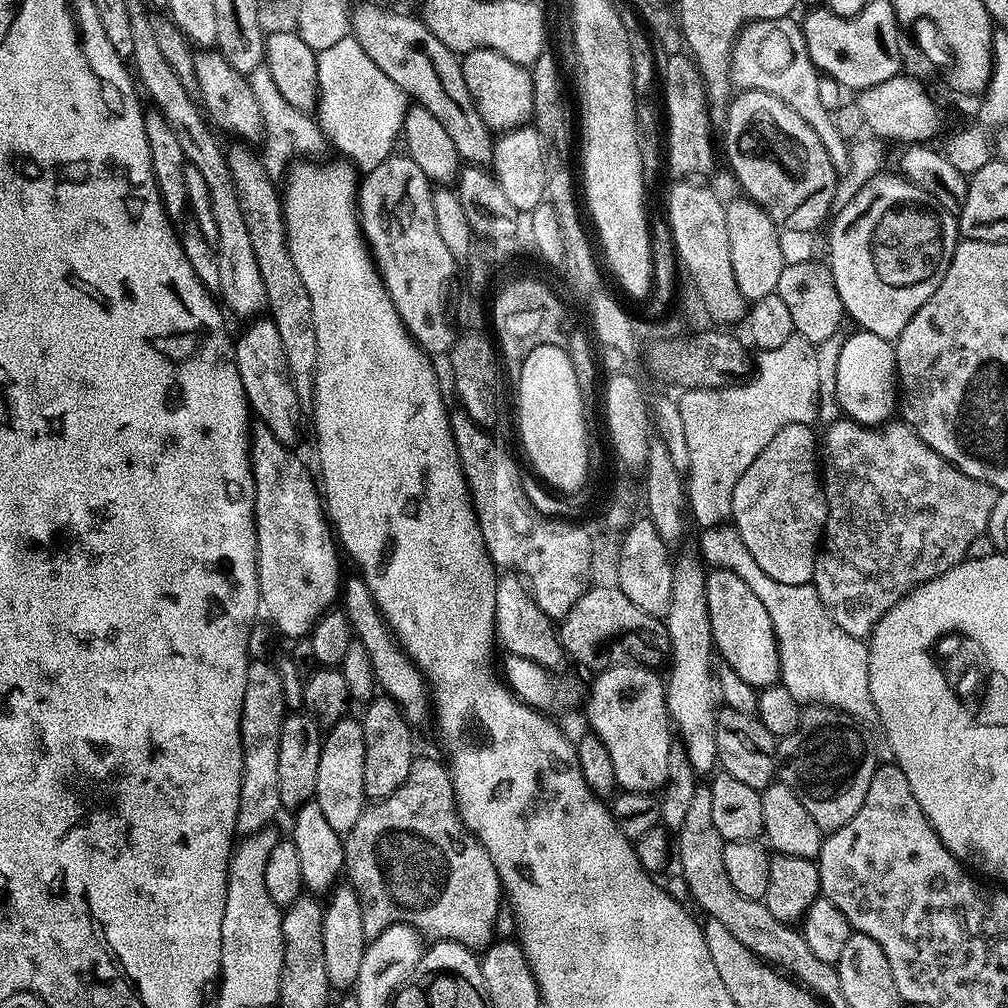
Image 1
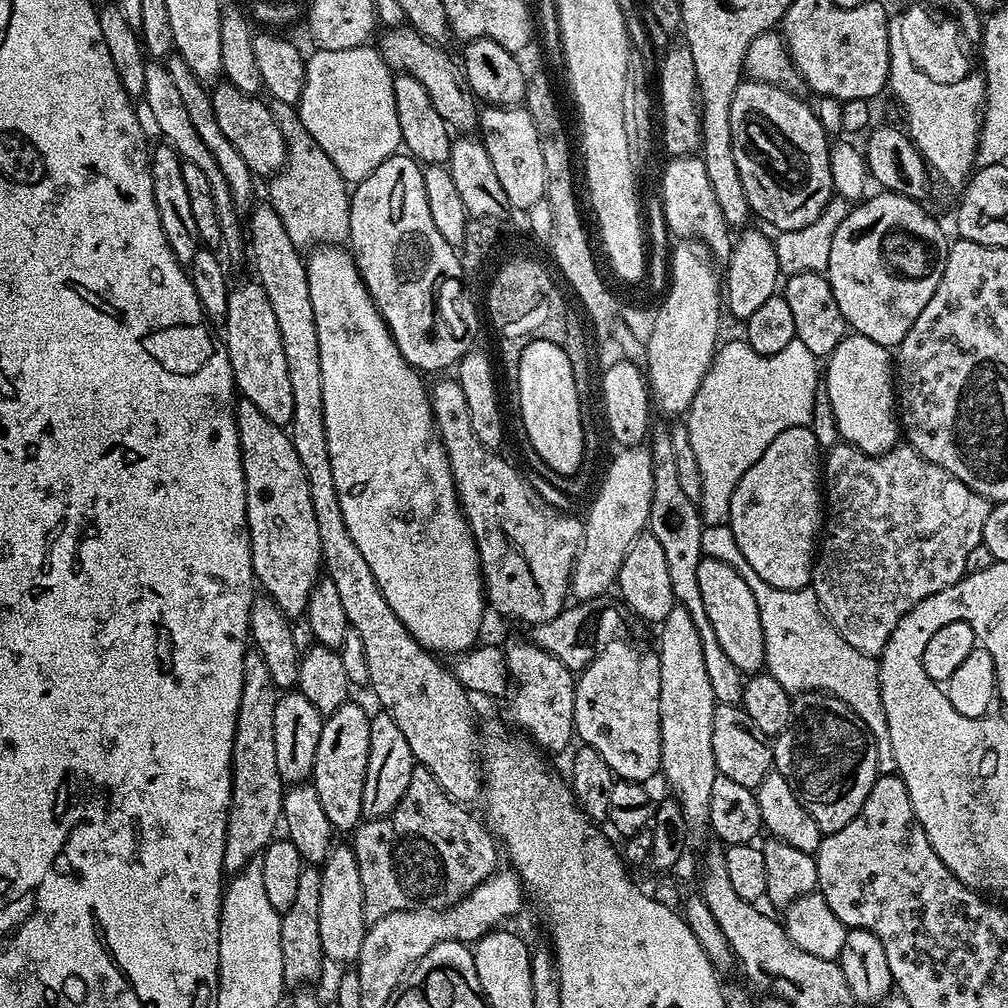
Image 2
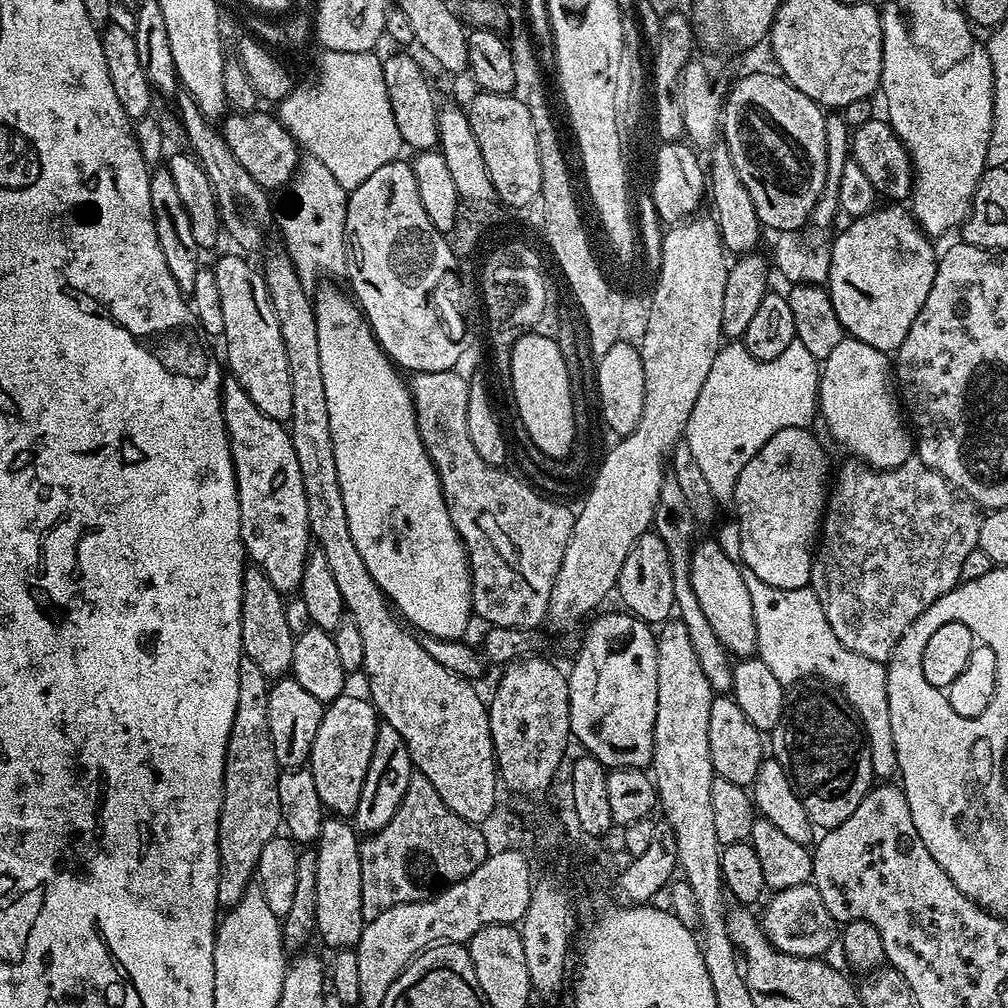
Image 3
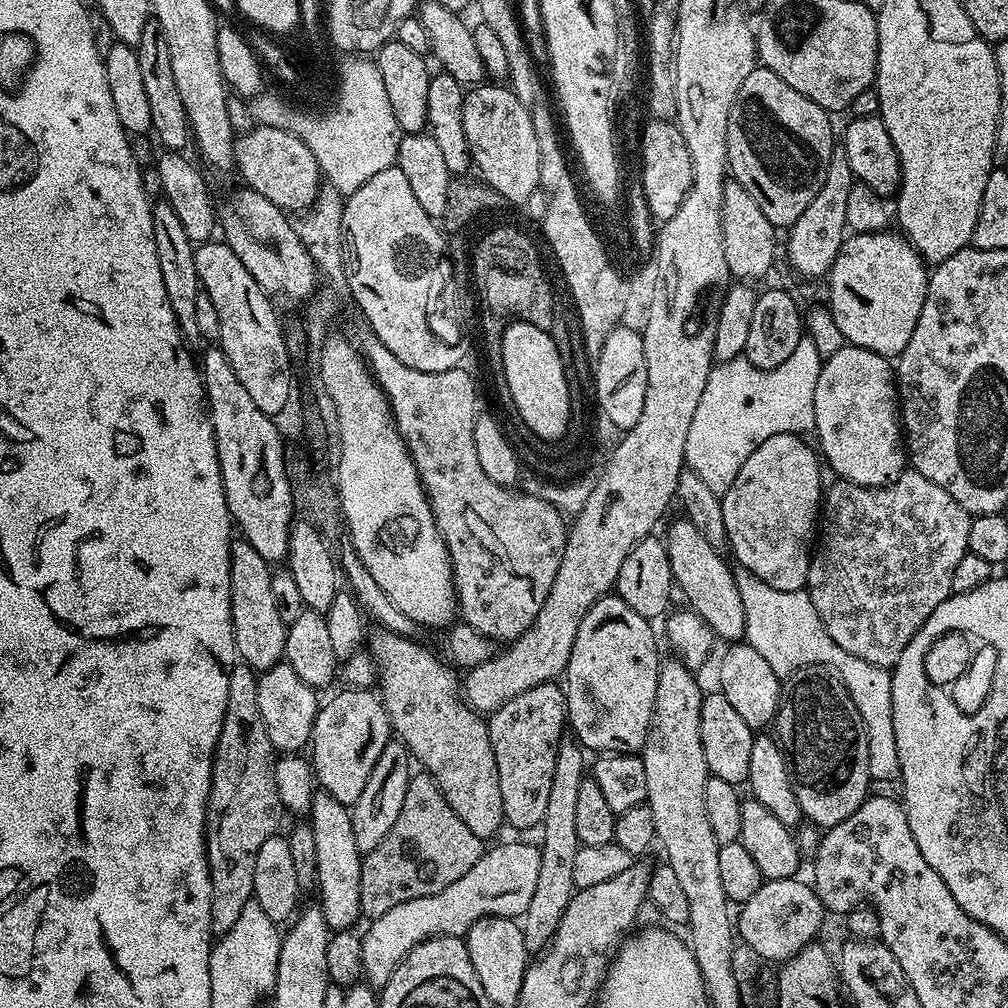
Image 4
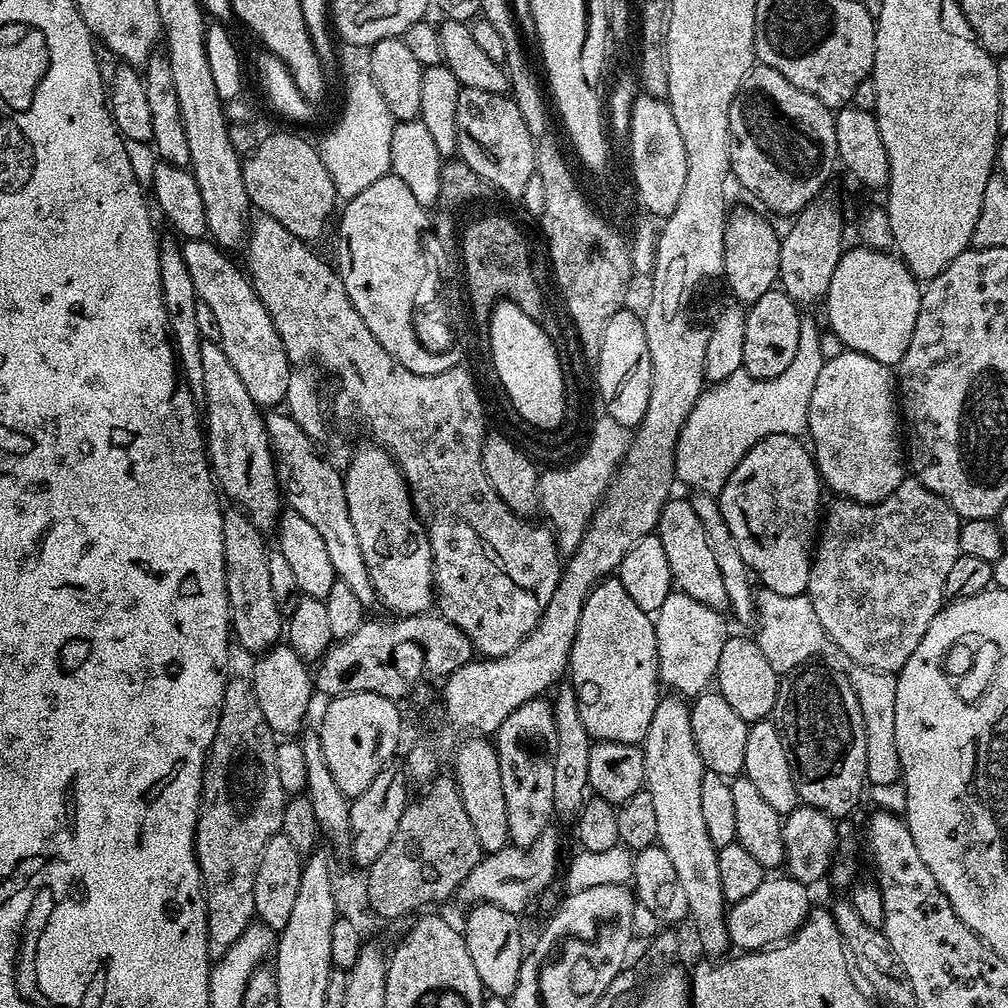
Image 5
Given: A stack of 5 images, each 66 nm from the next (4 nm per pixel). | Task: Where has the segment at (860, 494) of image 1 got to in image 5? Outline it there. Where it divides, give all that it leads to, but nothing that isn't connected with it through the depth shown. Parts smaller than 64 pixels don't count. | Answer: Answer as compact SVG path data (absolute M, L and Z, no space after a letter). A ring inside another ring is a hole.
M915 478L904 479L898 486L898 490L894 490L894 494L890 494L876 504L865 504L859 500L847 498L836 498L833 501L829 508L827 505L826 511L823 513L822 527L819 529L818 539L814 544L810 582L806 593L807 598L814 606L814 614L818 614L818 622L822 622L824 633L827 634L829 641L833 645L836 643L849 656L847 659L851 663L860 664L870 670L899 674L902 666L906 666L906 658L910 658L910 654L914 654L914 649L918 646L918 642L922 642L922 634L926 634L930 622L934 622L934 614L938 614L946 603L944 594L946 578L950 575L954 562L962 554L960 551L962 518L943 498L938 494L934 494L925 484L921 484Z

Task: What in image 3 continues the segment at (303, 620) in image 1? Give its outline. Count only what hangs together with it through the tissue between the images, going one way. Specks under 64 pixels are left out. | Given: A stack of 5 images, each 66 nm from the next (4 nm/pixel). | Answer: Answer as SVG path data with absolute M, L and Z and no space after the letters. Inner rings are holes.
M228 378L221 383L220 401L236 475L236 493L240 503L240 540L244 544L247 559L264 572L281 594L295 593L302 582L304 564L308 561L310 533L306 490L302 486L302 470L298 470L298 454L294 454L292 433L281 421L266 418L266 414L262 414L262 410L250 402L250 394L246 394L246 390L242 390L236 380Z

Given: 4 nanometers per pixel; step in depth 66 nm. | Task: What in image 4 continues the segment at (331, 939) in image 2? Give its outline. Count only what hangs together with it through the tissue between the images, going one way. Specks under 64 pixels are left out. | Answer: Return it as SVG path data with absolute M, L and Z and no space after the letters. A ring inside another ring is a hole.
M317 790L312 796L312 810L310 823L314 830L314 846L318 846L318 870L316 871L316 884L320 888L320 900L318 907L326 918L329 929L339 930L352 928L356 919L361 919L360 910L360 879L362 878L362 866L360 865L362 854L358 850L358 842L354 842L354 822L349 805L338 802L329 792Z

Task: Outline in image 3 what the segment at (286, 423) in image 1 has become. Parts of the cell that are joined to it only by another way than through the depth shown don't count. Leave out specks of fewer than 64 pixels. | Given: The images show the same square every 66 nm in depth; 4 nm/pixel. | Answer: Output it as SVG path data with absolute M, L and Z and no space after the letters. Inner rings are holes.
M224 256L214 264L218 295L222 298L222 326L224 335L224 356L228 359L231 379L238 381L242 390L250 394L250 402L266 414L266 418L274 418L281 422L291 421L292 402L290 395L290 366L286 362L286 346L282 346L282 334L278 330L278 318L274 318L274 306L270 302L270 294L266 290L263 271L259 267L251 268L245 257Z

